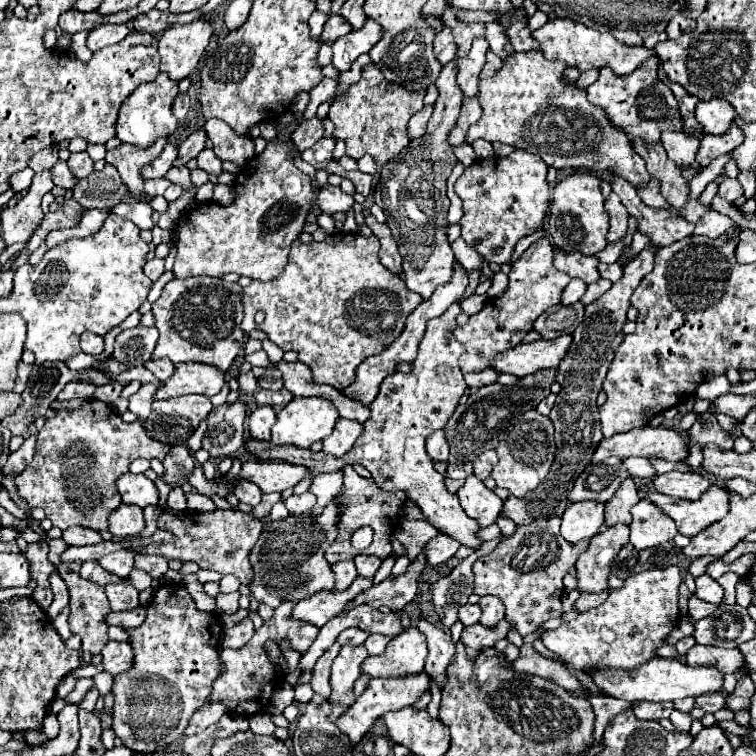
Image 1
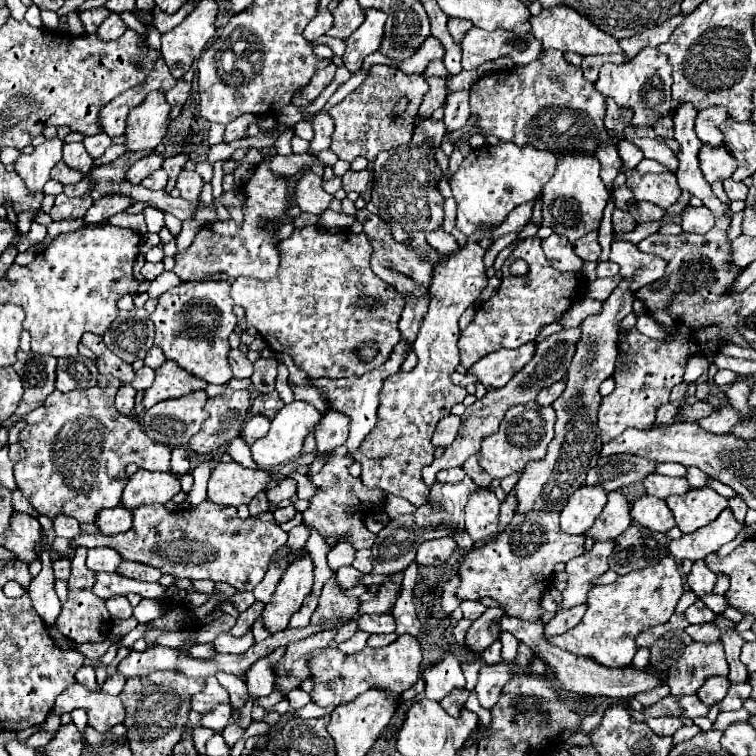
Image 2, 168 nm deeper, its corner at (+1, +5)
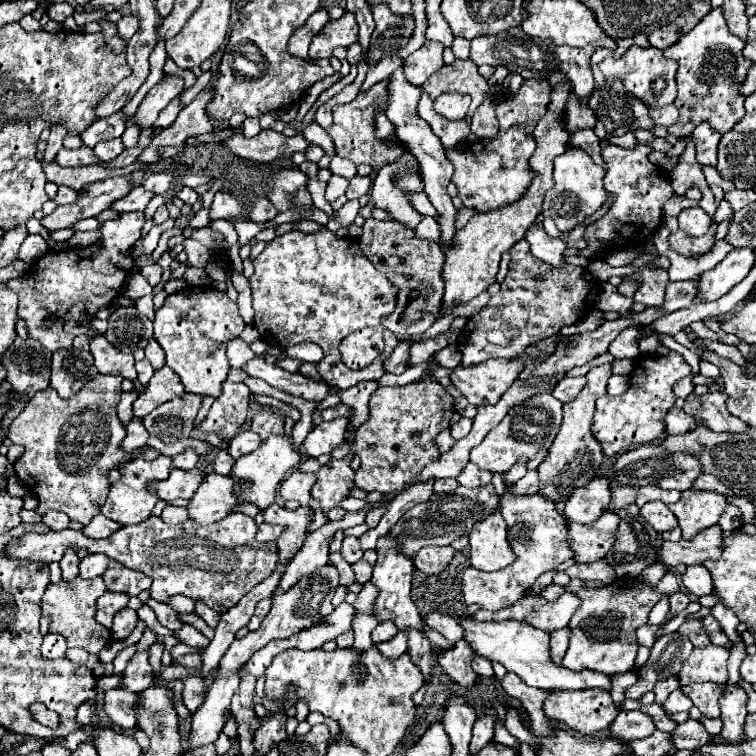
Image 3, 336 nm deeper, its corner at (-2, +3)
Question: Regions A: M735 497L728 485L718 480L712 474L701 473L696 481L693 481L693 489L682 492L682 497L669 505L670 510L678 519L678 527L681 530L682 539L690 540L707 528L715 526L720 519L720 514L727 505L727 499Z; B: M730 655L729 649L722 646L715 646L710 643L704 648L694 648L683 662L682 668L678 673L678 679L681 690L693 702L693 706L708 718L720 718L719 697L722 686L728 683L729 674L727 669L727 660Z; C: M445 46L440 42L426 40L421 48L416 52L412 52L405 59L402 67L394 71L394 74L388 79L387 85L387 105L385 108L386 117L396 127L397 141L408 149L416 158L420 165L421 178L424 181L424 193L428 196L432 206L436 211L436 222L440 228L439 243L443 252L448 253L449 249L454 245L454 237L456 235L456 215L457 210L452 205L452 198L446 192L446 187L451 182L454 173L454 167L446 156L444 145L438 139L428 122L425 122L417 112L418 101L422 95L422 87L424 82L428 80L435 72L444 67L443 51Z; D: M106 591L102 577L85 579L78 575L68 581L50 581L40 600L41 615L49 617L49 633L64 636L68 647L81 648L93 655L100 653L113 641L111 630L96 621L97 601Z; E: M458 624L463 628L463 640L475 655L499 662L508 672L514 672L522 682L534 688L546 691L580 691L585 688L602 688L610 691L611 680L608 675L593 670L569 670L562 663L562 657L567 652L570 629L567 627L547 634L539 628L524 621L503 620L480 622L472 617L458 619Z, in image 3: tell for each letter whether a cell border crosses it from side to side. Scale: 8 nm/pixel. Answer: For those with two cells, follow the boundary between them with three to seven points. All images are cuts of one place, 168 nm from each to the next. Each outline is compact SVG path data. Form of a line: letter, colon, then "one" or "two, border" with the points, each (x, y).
A: two, border (693, 489), (717, 491), (726, 499)
B: two, border (721, 686), (711, 681), (701, 681), (681, 687)
C: two, border (402, 67), (404, 77), (410, 83), (421, 88)
D: one
E: two, border (549, 635), (548, 655), (556, 664), (560, 665)

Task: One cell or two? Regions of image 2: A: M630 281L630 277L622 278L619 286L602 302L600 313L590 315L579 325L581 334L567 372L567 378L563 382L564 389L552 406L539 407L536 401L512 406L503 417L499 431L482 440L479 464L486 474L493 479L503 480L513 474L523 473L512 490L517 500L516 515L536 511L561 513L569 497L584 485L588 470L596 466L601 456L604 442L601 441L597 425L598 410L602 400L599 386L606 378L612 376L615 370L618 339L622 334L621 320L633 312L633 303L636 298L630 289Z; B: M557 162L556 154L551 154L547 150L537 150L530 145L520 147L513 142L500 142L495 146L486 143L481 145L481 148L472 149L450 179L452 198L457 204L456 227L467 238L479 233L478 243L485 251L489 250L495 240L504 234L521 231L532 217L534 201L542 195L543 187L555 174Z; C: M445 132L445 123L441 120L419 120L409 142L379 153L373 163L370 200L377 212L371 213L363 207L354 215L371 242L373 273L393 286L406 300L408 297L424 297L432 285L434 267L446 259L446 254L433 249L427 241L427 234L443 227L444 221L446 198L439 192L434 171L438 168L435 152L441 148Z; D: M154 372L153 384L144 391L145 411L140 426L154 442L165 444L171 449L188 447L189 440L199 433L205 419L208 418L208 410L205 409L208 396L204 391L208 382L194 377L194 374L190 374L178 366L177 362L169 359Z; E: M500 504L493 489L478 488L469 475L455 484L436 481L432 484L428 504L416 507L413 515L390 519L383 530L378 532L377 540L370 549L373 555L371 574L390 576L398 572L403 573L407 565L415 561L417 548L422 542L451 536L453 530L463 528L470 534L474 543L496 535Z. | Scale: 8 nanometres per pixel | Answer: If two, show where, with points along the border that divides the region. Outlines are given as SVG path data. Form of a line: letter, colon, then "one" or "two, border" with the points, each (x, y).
A: two, border (552, 406), (555, 415), (553, 436), (544, 456), (531, 460), (521, 472)
B: two, border (533, 202), (528, 201), (518, 205), (491, 233), (495, 239)
C: two, border (377, 212), (388, 223), (391, 235), (397, 241), (404, 243), (421, 259), (434, 266)
D: two, border (203, 390), (193, 390), (179, 397), (162, 399), (145, 409)
E: two, border (478, 489), (465, 502), (463, 527)

